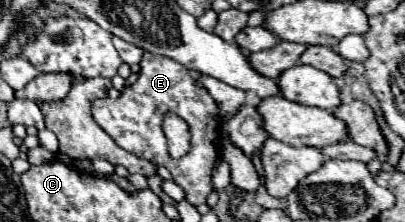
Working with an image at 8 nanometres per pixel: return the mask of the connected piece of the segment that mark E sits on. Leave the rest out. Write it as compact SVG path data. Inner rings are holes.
M145 52L143 60L141 60L141 72L139 72L139 78L137 78L135 84L123 88L121 96L117 100L101 98L101 100L93 102L93 120L127 152L133 152L139 158L149 158L155 164L163 164L171 172L173 182L183 188L185 200L193 206L205 204L205 200L211 192L211 166L215 162L215 126L219 126L215 123L220 122L215 121L218 117L215 100L211 98L211 94L205 88L201 88L197 84L199 78L201 78L201 74L197 70L187 70L183 64L179 64L171 58L163 58L163 56L155 56L151 52ZM165 114L179 114L179 118L183 118L187 122L189 132L191 132L191 150L179 160L173 160L167 152L167 140L165 140L165 134L163 134Z

